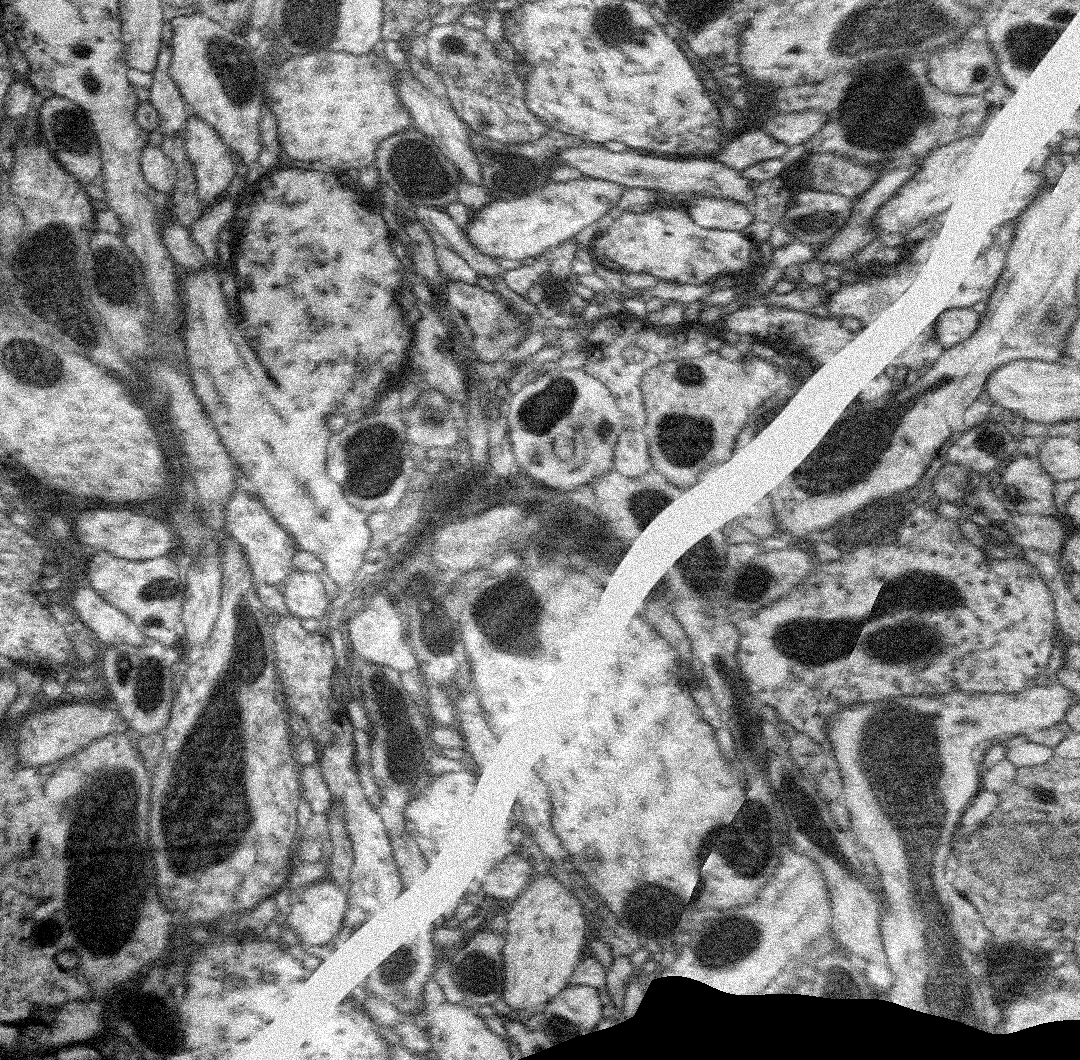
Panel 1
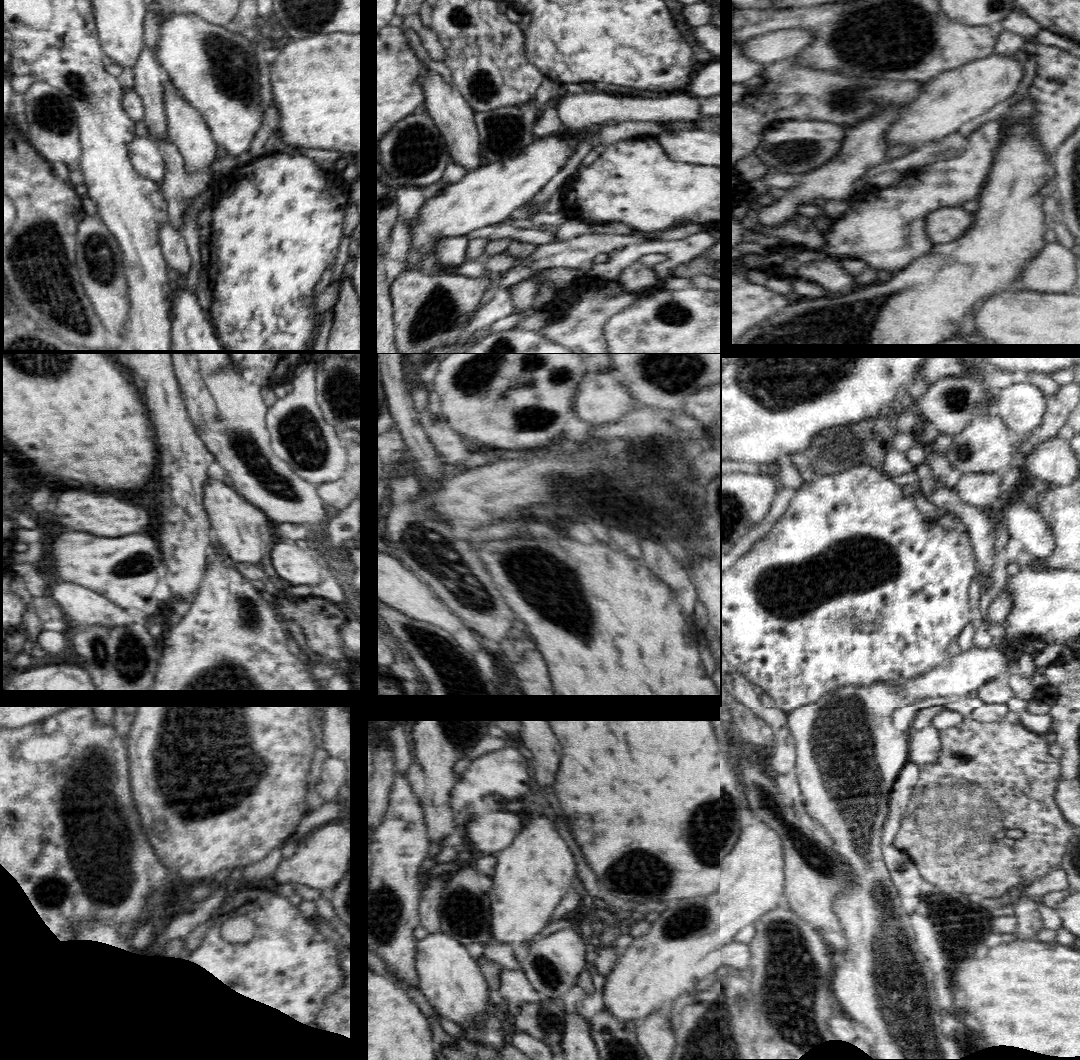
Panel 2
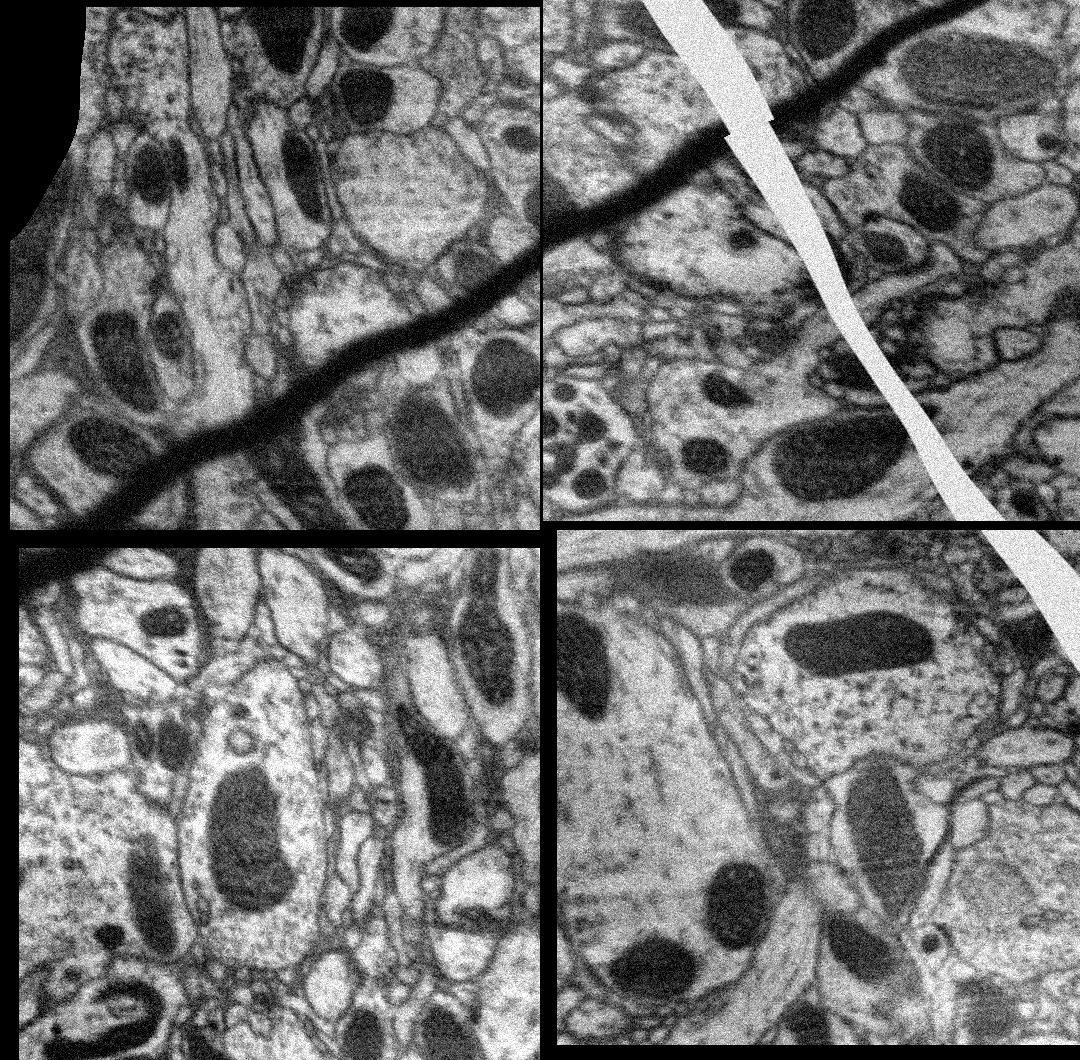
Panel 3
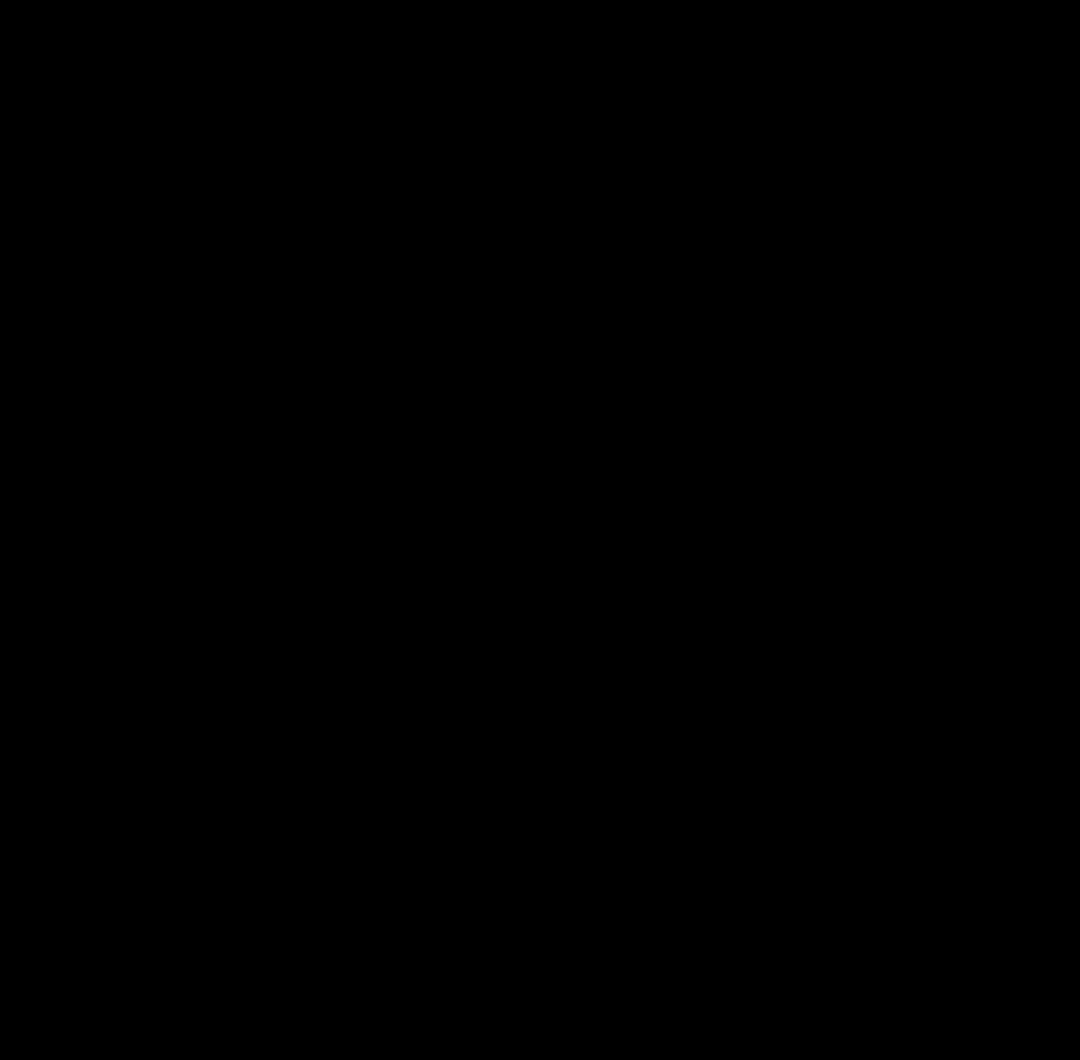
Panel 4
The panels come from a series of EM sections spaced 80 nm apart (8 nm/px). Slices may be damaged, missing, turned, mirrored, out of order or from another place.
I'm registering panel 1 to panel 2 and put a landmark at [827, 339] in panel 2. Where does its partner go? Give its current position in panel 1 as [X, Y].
[856, 444]

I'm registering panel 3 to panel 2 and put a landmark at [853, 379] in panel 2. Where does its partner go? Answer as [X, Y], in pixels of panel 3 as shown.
[891, 481]

